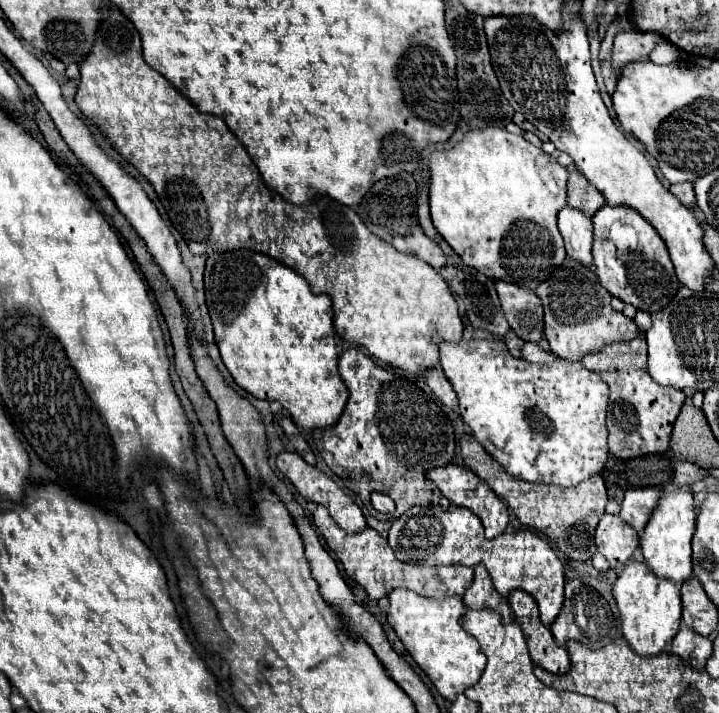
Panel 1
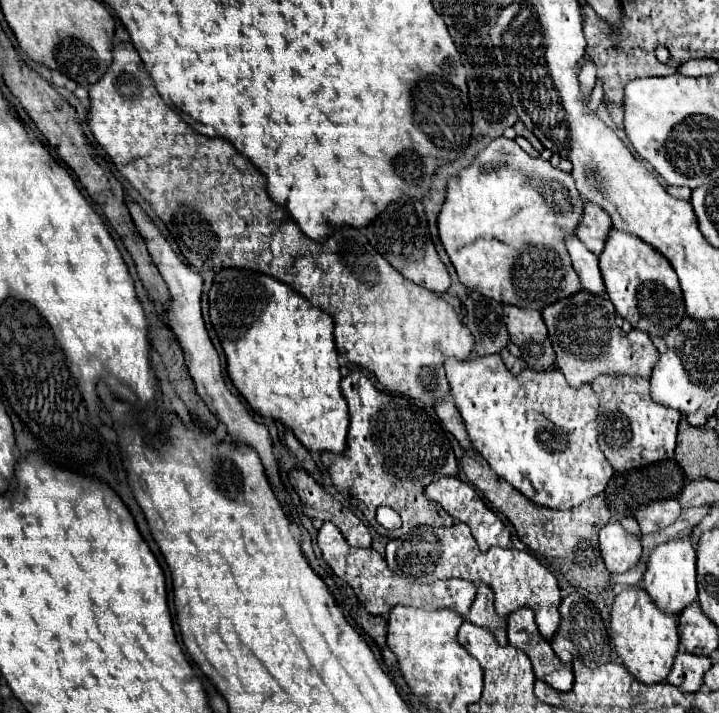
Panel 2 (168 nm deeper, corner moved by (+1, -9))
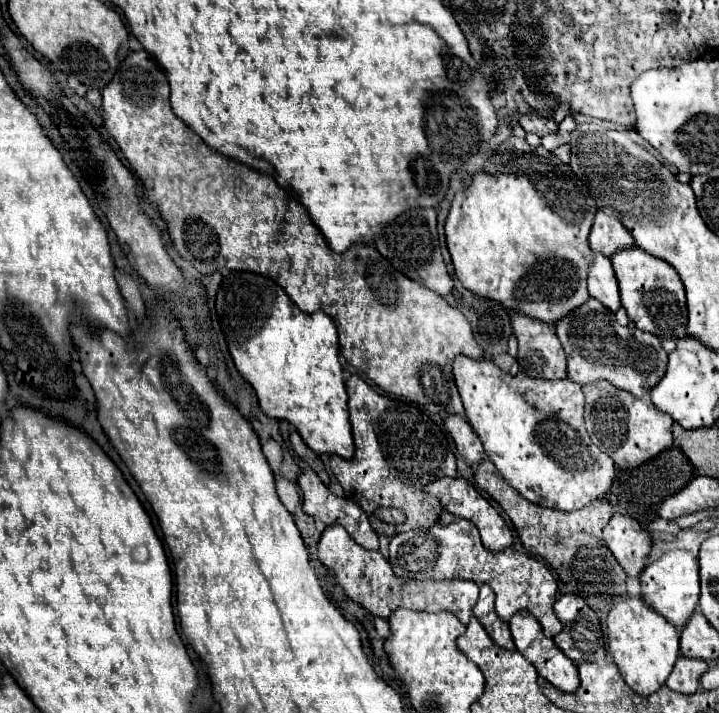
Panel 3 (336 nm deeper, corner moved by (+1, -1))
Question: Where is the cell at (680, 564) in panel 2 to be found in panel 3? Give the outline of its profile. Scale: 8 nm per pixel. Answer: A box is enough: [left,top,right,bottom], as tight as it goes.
[640,549,700,627]

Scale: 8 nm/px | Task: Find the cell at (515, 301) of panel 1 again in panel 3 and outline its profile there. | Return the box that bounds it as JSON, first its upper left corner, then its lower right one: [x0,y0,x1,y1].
[512,315,566,379]

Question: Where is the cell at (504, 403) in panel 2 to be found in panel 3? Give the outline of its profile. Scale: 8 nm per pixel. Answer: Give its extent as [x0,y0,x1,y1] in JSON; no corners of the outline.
[452,355,614,511]

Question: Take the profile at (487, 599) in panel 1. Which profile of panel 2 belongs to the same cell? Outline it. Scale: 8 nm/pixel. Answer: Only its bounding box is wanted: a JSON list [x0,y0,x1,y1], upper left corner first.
[466,583,508,647]

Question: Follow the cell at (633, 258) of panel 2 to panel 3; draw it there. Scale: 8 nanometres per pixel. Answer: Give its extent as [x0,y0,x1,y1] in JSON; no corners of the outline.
[610,245,686,337]

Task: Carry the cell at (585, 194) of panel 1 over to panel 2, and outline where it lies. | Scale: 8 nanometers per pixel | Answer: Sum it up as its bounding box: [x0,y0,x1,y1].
[576,203,612,255]

